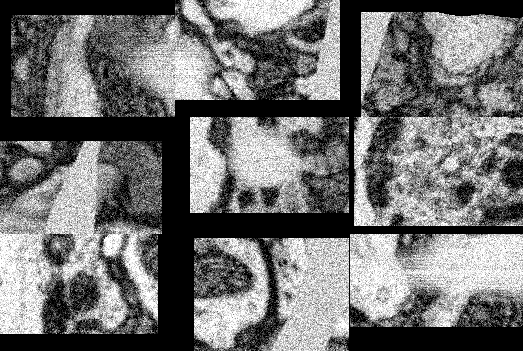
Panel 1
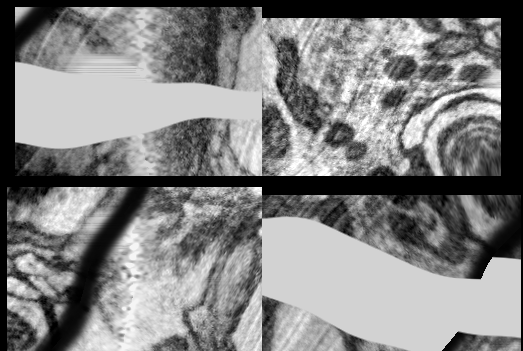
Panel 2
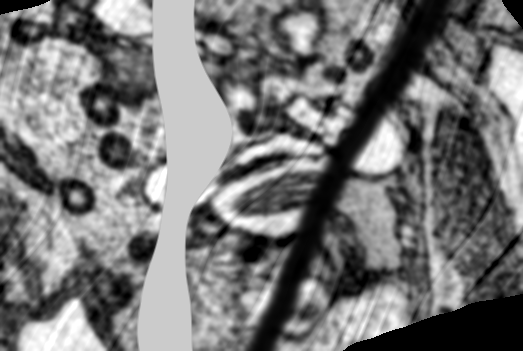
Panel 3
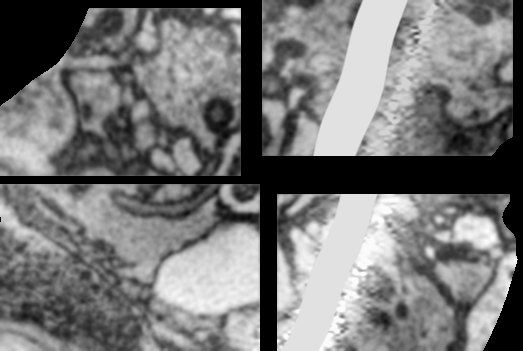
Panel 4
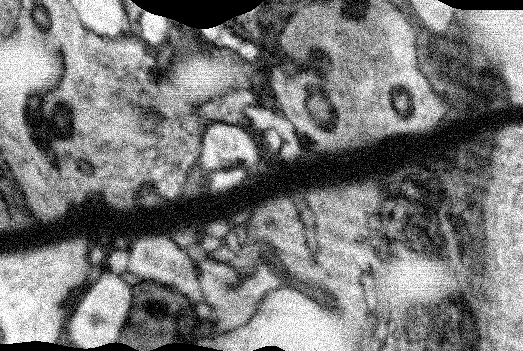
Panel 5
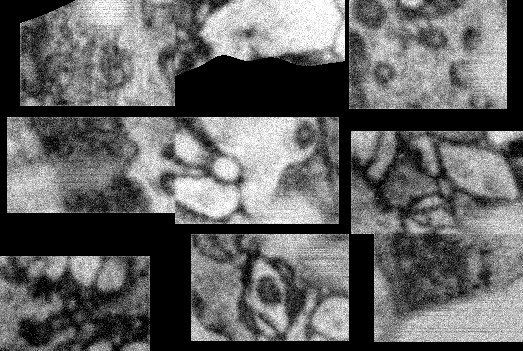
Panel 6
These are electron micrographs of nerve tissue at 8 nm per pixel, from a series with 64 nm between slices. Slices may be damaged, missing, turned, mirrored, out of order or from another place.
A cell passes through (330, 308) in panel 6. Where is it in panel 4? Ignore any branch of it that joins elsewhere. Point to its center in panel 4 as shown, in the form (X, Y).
(298, 149)

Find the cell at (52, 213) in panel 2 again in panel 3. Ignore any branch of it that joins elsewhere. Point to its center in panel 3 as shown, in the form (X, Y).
(299, 30)

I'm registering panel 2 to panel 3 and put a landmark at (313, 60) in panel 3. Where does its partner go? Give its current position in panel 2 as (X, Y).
(68, 232)

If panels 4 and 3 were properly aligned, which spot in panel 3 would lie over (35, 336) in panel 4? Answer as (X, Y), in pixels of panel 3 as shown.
(522, 224)

